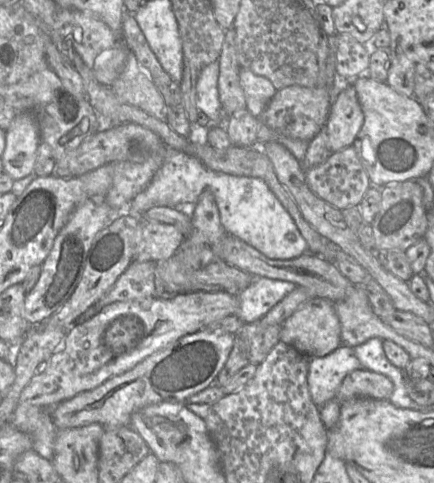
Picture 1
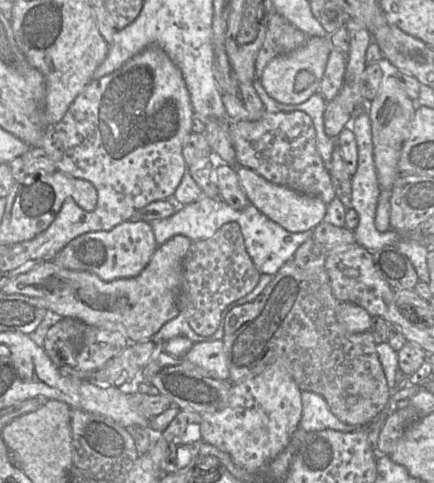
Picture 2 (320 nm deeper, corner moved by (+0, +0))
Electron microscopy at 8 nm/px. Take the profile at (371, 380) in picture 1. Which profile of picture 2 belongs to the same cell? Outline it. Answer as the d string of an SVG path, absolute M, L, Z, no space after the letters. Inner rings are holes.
M294 259L285 262L256 299L233 308L226 317L222 340L229 381L237 383L262 373L272 364L282 364L301 391L322 395L340 421L355 426L370 424L388 404L391 389L379 360L372 331L350 333L344 329L336 317L338 303L325 268L303 269Z

